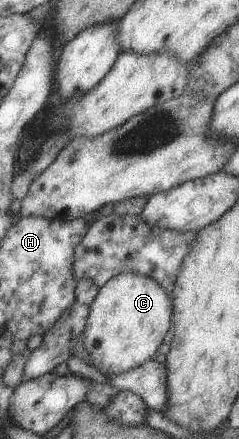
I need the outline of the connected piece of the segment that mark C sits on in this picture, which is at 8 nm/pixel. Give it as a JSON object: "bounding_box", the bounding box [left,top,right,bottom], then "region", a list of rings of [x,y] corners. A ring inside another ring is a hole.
{"bounding_box":[81,273,171,375],"region":[[[120,273],[99,287],[95,299],[89,304],[89,313],[81,332],[81,343],[89,362],[104,375],[126,372],[140,366],[156,354],[158,346],[168,332],[171,323],[171,308],[168,308],[169,296],[157,282],[144,275]]]}

